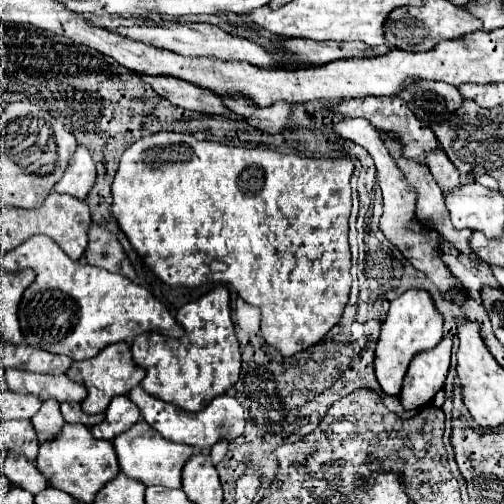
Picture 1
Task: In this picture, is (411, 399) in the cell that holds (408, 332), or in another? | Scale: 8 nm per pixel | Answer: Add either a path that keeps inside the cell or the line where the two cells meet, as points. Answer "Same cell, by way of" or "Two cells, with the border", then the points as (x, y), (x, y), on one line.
Two cells, with the border (398, 396), (402, 391), (402, 383), (411, 360), (419, 352), (434, 348), (444, 338)

